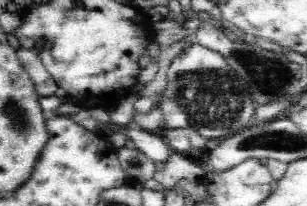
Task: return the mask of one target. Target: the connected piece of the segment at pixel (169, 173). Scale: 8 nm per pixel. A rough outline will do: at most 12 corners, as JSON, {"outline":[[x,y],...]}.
{"outline":[[170,150],[156,169],[161,189],[177,190],[183,178],[201,180],[206,173],[191,156]]}

